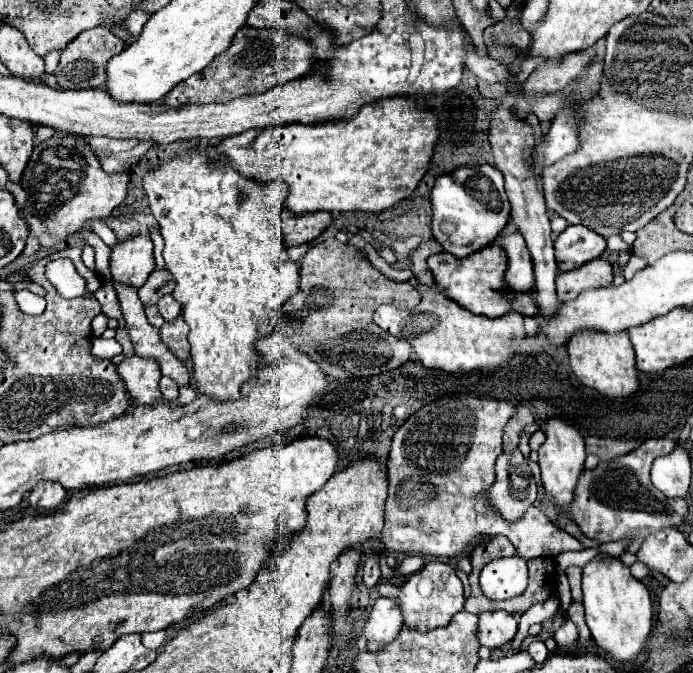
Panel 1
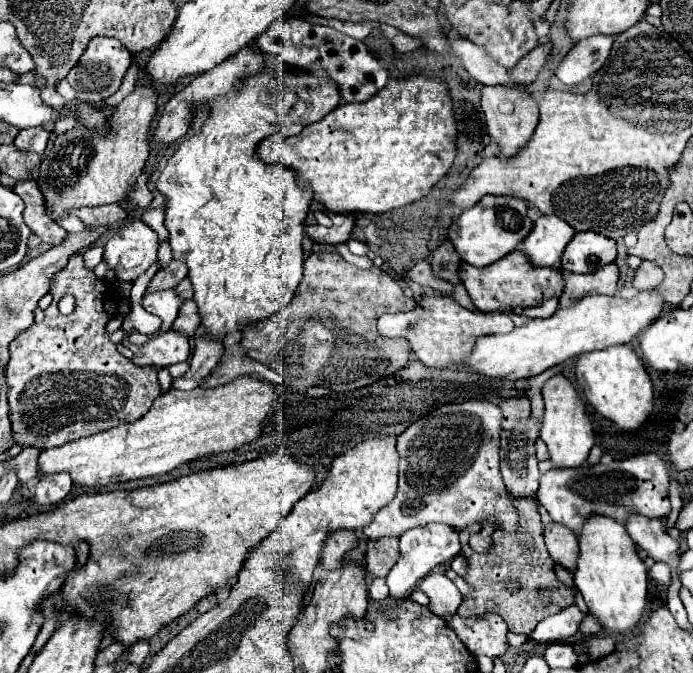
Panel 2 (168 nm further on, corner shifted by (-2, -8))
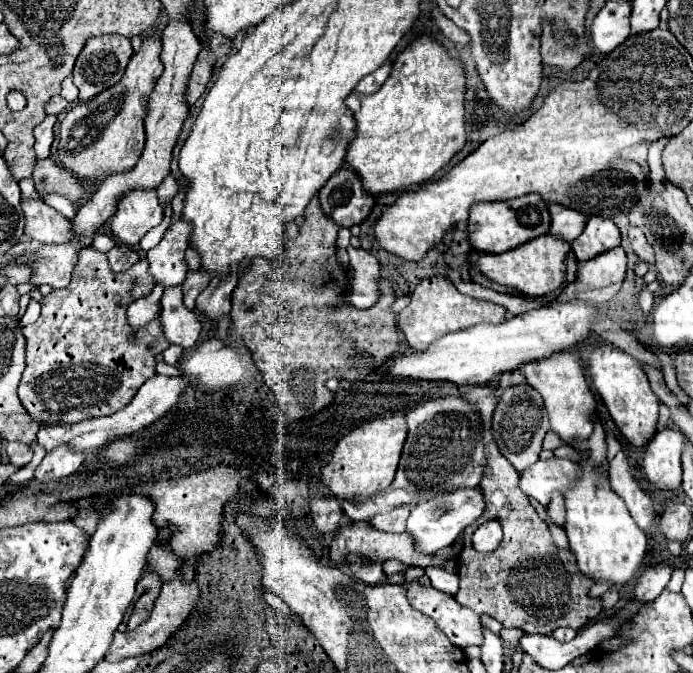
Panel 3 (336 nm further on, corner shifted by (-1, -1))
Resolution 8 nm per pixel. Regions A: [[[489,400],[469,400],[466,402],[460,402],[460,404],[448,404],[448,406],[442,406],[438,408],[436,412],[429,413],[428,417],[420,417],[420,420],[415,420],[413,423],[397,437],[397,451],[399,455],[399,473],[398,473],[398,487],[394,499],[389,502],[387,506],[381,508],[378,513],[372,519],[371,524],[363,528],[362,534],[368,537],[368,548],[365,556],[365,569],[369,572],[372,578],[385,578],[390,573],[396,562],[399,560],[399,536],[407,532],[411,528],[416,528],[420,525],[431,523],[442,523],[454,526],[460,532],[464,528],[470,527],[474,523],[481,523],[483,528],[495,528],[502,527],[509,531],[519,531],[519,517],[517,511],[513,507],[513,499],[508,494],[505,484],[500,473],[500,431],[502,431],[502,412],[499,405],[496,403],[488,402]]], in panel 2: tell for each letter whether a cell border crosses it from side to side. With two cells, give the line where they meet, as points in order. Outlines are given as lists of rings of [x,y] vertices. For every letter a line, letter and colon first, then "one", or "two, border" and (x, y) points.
A: two, border (398, 537), (396, 535), (382, 535), (370, 540)

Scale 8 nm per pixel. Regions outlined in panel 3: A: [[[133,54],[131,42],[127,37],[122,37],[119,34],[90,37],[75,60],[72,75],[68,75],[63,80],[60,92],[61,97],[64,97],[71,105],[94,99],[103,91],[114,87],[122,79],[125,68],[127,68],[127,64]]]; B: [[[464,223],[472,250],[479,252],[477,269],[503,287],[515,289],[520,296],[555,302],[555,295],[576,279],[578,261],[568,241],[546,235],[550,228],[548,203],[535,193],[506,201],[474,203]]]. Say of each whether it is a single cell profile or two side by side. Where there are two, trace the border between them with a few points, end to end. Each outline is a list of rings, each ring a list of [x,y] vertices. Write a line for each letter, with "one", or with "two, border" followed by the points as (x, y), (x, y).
A: two, border (72, 75), (72, 82), (78, 90), (77, 99), (79, 101)
B: two, border (545, 234), (535, 236), (504, 252), (496, 254), (479, 252)

